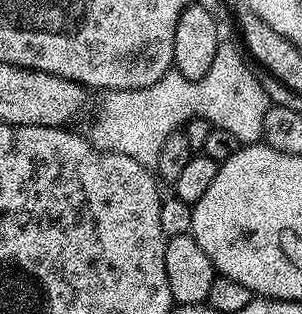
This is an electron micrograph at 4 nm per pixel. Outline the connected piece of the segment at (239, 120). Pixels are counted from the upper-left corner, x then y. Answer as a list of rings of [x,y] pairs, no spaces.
[[[227,42],[220,43],[217,54],[213,54],[209,74],[200,80],[186,80],[182,74],[172,70],[157,78],[153,86],[104,91],[89,131],[92,146],[103,152],[125,154],[137,162],[153,166],[157,162],[157,154],[161,154],[161,146],[165,146],[165,138],[196,118],[207,120],[221,130],[229,130],[229,134],[237,134],[244,145],[256,143],[263,135],[269,101],[256,69],[236,48]]]

